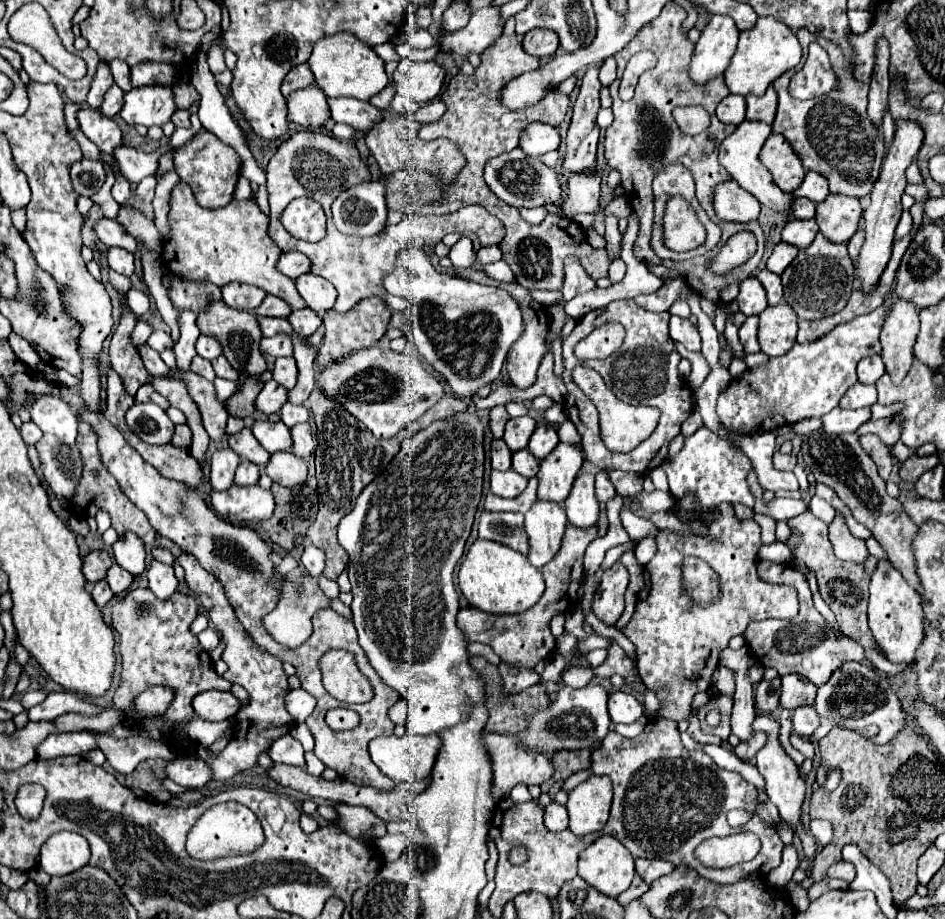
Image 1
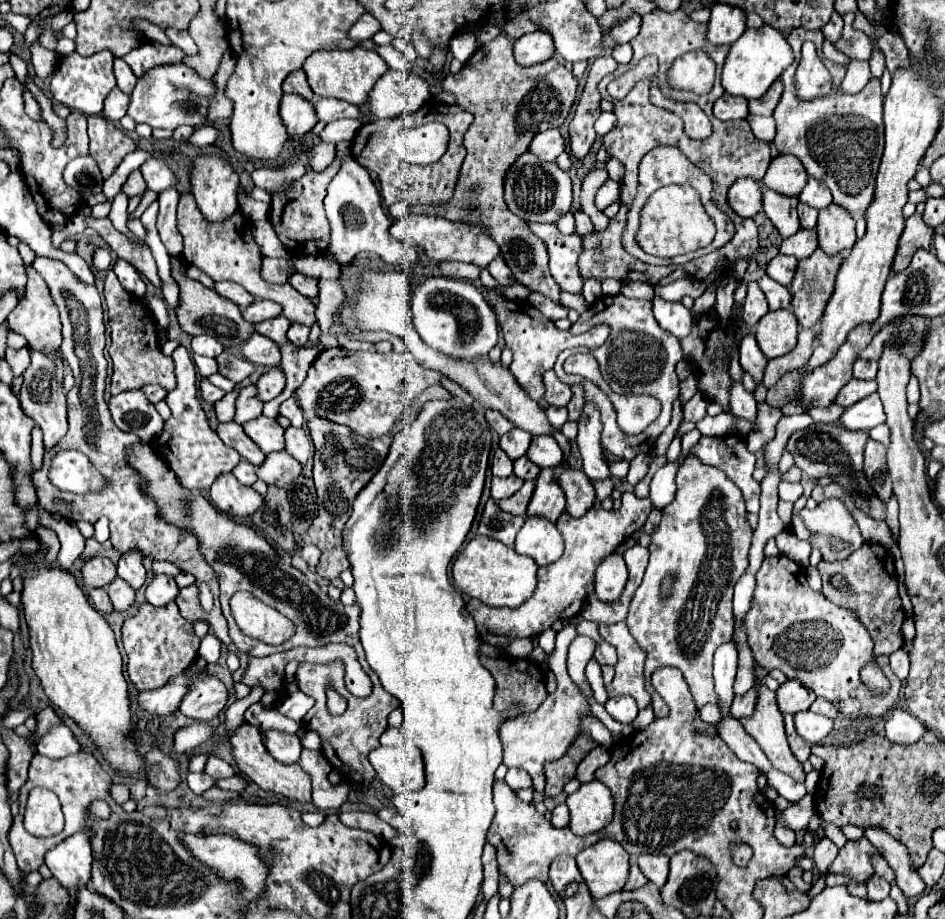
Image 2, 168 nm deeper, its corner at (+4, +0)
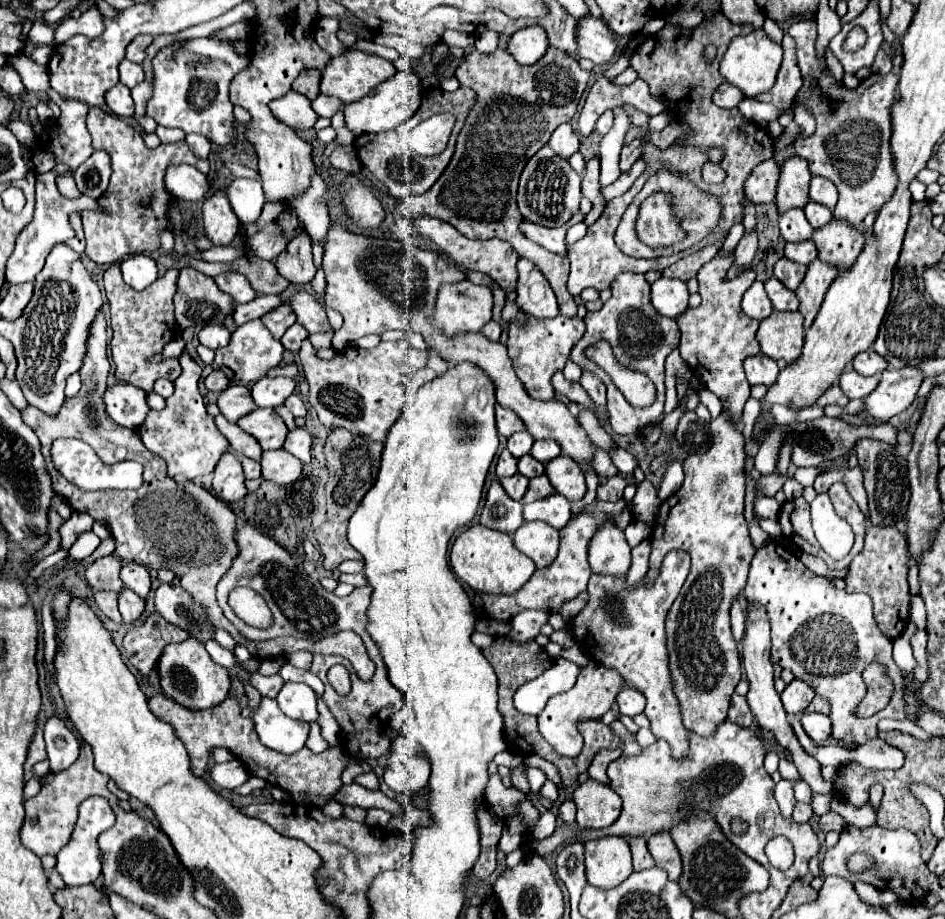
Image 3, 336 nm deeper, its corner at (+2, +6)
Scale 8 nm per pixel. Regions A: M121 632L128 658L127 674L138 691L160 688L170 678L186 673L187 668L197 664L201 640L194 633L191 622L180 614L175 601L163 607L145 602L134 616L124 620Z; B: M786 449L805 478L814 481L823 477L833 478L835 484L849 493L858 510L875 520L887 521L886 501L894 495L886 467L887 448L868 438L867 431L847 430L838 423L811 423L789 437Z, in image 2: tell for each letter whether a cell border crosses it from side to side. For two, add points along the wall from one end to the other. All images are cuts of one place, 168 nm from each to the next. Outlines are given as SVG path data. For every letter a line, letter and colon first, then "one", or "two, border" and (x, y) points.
A: one
B: two, border (868, 438), (863, 449), (864, 474), (874, 492), (885, 501)

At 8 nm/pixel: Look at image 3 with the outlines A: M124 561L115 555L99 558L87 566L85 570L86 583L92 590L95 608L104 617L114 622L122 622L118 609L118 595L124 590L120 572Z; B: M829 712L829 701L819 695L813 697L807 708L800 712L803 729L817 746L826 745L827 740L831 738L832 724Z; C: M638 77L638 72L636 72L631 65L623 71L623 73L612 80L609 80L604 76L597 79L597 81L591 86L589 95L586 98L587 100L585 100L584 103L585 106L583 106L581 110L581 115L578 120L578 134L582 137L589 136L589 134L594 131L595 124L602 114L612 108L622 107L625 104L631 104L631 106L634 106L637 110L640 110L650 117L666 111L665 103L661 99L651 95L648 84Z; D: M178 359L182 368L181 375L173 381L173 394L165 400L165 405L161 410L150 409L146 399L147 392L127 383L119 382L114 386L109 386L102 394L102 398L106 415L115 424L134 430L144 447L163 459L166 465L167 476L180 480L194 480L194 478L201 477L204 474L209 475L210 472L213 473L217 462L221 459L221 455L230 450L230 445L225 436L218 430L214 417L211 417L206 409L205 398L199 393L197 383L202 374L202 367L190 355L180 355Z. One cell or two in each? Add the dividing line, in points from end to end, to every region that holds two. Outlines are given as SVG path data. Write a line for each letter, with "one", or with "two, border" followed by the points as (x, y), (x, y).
A: two, border (92, 591), (110, 590), (117, 595)
B: two, border (800, 715), (808, 712), (821, 712), (827, 715)
C: two, border (638, 79), (627, 84), (610, 81)
D: two, border (150, 409), (144, 416), (140, 426), (134, 430)

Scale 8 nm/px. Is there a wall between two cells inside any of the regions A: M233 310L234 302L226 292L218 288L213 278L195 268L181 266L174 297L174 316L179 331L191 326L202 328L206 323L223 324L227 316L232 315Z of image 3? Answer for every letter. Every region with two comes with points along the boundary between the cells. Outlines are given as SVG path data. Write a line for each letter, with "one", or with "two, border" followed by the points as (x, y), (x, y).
A: one

